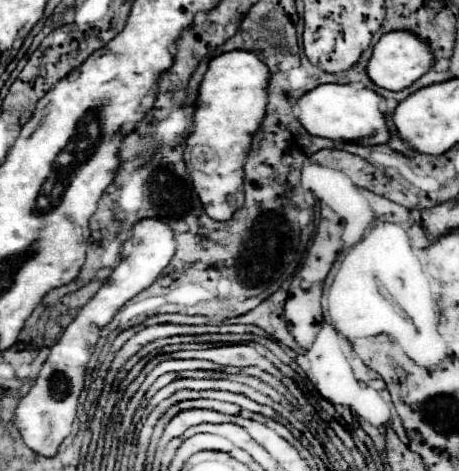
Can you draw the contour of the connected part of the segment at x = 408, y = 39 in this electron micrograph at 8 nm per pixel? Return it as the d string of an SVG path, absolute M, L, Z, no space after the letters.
M391 31L379 39L379 43L373 47L373 55L365 67L367 77L383 89L389 91L401 91L409 87L413 81L417 81L429 67L433 65L433 55L429 51L429 43L419 39L413 33L407 31Z

